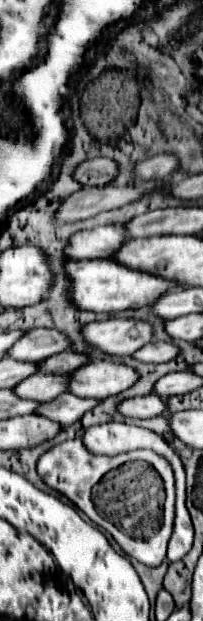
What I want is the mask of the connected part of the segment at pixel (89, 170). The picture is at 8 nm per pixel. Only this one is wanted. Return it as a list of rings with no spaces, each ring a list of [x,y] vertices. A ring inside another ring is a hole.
[[[93,158],[75,170],[75,178],[83,186],[105,186],[117,178],[119,164],[111,158]]]

